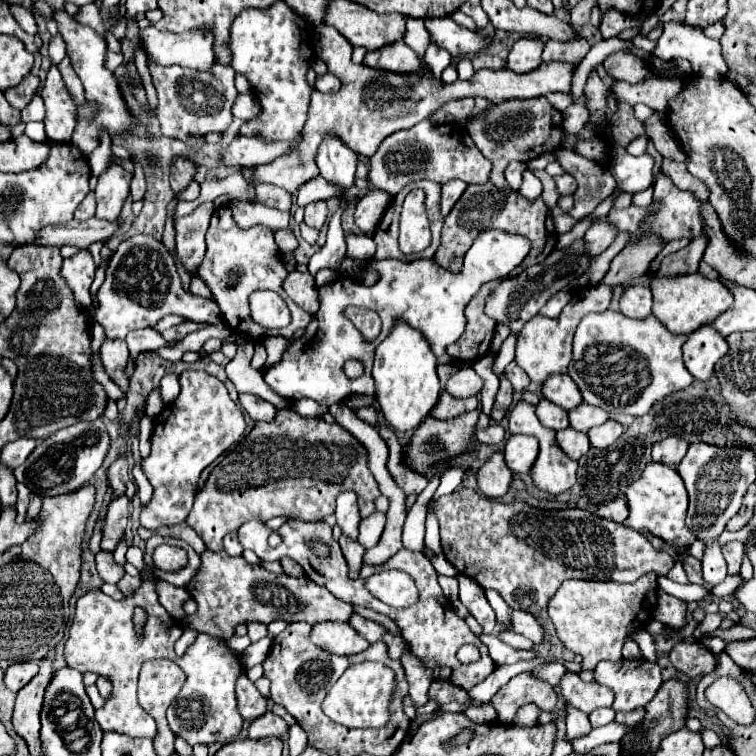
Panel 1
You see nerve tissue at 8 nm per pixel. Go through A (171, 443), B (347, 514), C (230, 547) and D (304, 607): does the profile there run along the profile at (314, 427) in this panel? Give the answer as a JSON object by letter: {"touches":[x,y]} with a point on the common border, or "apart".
{"A":{"touches":[191,505]},"B":{"touches":[356,501]},"C":{"touches":[224,537]},"D":{"touches":[214,551]}}

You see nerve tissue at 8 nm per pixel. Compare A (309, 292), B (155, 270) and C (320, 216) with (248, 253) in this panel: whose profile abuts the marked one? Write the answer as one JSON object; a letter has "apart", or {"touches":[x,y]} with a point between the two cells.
{"A":{"touches":[292,297]},"B":{"touches":[219,308]},"C":"apart"}

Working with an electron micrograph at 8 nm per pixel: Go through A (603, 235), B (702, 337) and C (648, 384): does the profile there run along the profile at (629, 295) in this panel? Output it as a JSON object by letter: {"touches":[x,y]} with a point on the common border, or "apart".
{"A":"apart","B":"apart","C":{"touches":[633,317]}}

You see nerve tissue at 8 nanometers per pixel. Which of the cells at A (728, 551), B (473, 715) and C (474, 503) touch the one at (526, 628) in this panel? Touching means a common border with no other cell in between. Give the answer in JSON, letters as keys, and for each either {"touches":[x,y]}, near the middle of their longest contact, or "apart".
{"A":"apart","B":"apart","C":{"touches":[523,610]}}

